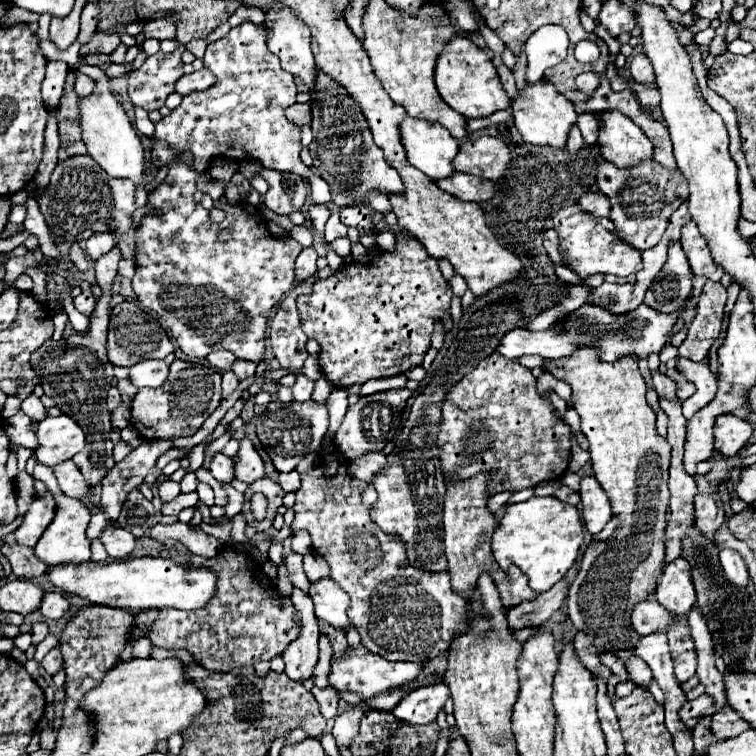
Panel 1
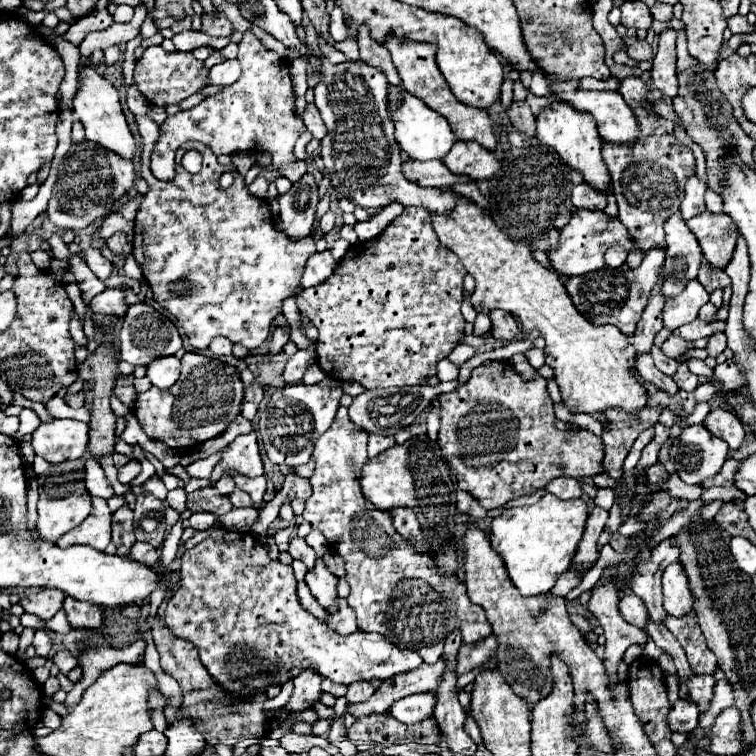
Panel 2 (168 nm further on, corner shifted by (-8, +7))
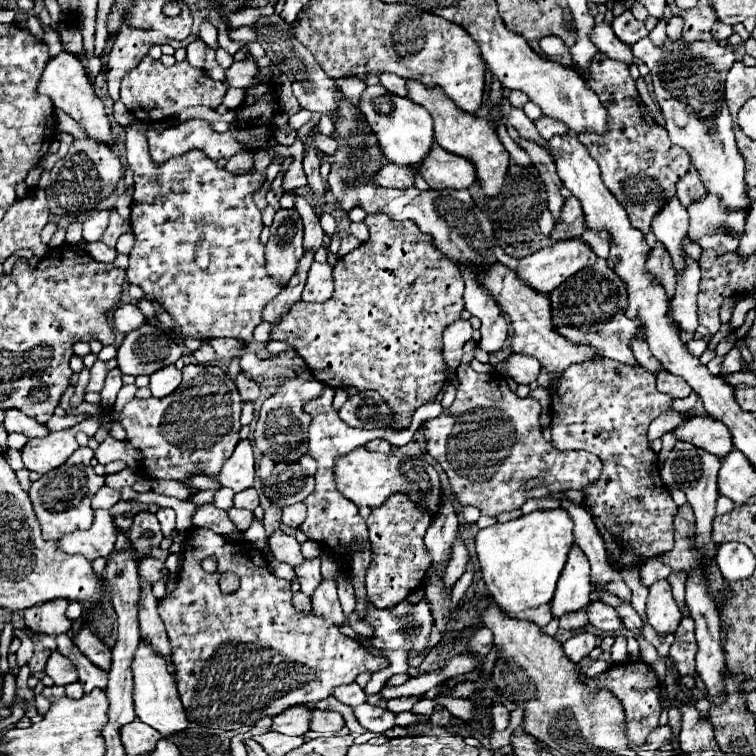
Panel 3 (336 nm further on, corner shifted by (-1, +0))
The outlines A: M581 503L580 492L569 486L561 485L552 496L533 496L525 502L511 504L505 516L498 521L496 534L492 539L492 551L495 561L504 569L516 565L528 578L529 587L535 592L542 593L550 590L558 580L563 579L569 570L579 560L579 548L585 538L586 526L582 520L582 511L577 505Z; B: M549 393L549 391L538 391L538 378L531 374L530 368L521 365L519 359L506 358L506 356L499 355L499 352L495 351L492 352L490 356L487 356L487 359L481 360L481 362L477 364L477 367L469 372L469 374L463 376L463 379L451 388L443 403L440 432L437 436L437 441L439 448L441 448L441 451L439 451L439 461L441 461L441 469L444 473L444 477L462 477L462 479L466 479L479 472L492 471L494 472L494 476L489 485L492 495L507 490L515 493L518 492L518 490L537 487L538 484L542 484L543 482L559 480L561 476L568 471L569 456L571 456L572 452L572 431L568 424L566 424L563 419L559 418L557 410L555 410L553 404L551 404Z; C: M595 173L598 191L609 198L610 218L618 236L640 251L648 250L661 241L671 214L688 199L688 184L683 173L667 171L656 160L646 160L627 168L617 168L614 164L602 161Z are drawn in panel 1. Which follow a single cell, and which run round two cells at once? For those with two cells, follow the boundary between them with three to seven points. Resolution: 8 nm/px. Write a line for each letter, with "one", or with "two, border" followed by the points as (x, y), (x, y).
A: two, border (552, 495), (564, 501), (576, 506)
B: one
C: one

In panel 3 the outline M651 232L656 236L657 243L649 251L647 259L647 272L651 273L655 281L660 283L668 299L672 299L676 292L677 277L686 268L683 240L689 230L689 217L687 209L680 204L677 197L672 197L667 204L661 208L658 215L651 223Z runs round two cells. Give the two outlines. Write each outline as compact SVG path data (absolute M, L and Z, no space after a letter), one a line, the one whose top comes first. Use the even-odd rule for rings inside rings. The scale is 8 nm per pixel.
M672 197L652 220L651 228L657 243L661 243L670 255L675 273L679 276L686 268L687 254L682 243L689 230L687 209L677 197Z
M656 243L653 247L647 259L647 272L660 283L668 299L672 299L676 292L678 275L675 273L671 257L664 246Z

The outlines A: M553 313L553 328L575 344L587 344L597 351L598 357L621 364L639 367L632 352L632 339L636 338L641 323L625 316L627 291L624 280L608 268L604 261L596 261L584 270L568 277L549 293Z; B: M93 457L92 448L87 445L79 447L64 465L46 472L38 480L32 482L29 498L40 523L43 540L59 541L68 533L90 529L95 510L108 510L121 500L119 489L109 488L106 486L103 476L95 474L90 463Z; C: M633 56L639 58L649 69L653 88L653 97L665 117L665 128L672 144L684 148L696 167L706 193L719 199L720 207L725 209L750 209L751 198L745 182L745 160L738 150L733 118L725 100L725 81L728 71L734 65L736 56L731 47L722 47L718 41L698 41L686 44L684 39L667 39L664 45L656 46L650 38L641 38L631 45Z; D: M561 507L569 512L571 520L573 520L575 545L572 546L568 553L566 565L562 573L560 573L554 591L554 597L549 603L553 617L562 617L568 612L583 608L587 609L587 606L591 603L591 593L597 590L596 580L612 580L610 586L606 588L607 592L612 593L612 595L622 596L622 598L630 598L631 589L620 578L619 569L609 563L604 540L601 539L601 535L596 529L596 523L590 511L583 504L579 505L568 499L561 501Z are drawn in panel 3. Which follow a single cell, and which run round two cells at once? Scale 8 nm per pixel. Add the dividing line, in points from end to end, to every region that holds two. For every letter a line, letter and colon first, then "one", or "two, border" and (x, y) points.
A: one
B: two, border (104, 482), (90, 498), (90, 507), (94, 511)
C: one
D: two, border (575, 545), (587, 557), (590, 567), (589, 579), (593, 590)

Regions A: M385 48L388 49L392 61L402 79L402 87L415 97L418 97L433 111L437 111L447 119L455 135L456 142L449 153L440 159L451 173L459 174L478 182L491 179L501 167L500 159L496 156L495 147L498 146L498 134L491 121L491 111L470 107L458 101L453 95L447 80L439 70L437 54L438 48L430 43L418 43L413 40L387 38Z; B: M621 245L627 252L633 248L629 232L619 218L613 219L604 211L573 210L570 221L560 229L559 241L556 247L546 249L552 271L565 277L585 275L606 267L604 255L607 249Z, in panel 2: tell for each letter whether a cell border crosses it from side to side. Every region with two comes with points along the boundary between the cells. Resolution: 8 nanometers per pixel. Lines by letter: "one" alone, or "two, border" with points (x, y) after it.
A: two, border (456, 140), (475, 140), (484, 148), (494, 152)
B: one

